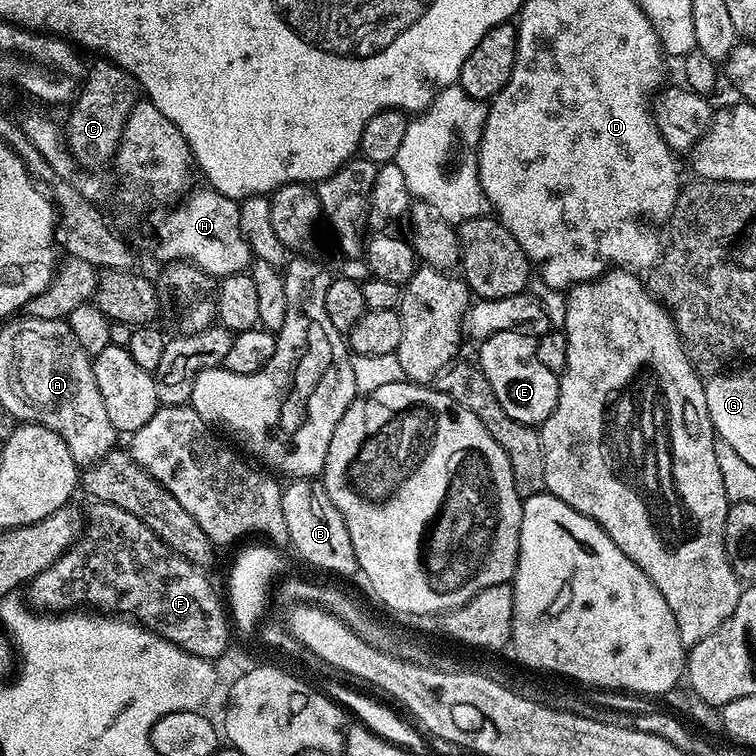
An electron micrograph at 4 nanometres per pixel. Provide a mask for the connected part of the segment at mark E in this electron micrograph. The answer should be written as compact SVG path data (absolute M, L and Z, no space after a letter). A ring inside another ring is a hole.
M499 332L479 345L478 367L486 374L486 382L494 389L494 398L502 402L502 410L519 424L539 426L558 402L560 382L557 373L546 370L538 358L536 337L527 332Z

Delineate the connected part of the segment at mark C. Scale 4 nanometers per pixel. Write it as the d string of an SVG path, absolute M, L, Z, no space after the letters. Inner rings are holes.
M96 58L93 64L87 65L82 87L71 105L72 113L69 114L68 121L63 121L62 124L70 154L80 163L81 168L100 170L107 160L108 163L115 161L124 127L130 118L130 110L134 110L136 101L141 96L139 82L113 60Z

